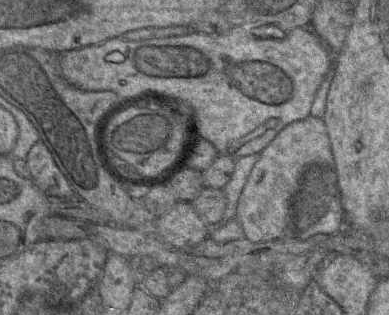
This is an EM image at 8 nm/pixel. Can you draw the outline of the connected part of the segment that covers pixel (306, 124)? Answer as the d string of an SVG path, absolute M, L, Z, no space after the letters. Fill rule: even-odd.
M308 117L285 126L272 142L259 154L239 197L235 219L240 223L244 238L251 242L268 242L289 236L291 207L295 199L302 174L307 167L321 164L334 167L334 159L323 118Z

